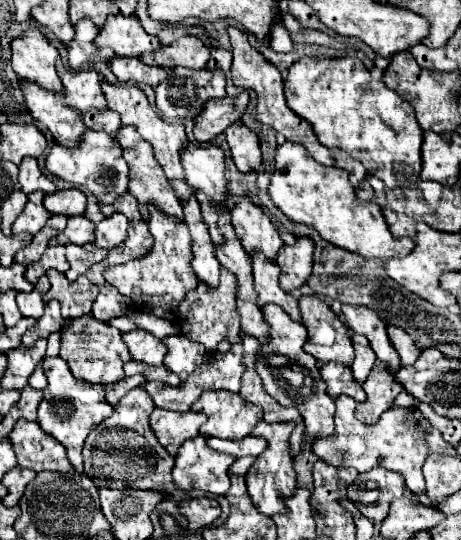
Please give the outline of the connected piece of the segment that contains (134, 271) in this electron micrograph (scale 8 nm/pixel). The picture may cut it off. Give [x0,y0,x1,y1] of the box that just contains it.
[104,208,198,318]

